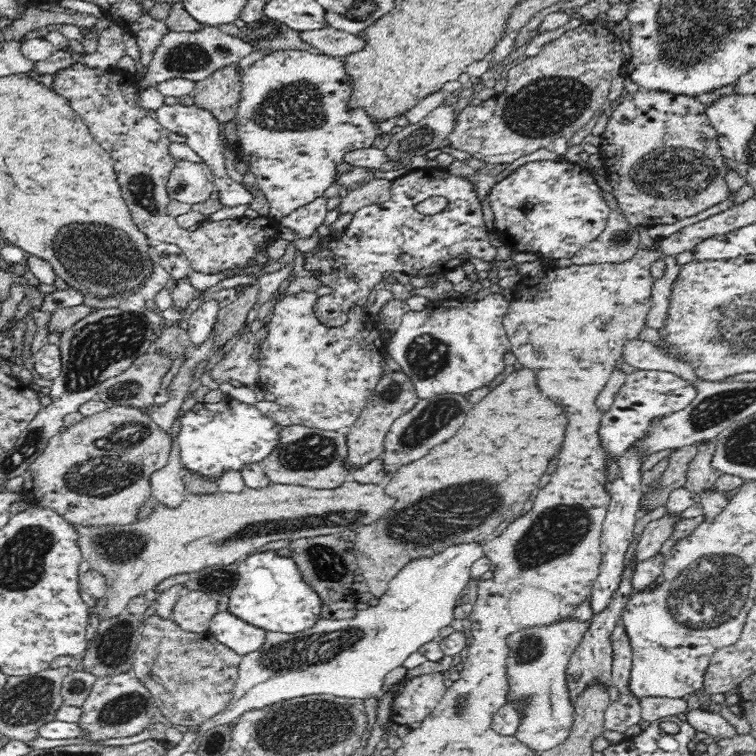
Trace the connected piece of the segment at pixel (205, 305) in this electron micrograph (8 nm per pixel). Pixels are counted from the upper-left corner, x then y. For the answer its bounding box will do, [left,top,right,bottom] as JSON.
[187,297,220,345]

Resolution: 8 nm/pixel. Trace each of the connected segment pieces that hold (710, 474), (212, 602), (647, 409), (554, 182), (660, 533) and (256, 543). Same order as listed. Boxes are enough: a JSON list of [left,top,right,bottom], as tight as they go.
[[688,440,720,489],[171,590,218,633],[598,370,697,467],[489,159,611,259],[633,512,682,562],[72,479,396,620]]

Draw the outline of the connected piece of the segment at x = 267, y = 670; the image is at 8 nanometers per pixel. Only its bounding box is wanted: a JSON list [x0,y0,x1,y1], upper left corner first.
[198,542,484,736]

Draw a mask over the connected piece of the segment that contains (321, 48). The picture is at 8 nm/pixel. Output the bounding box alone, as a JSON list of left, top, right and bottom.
[299,26,366,59]

